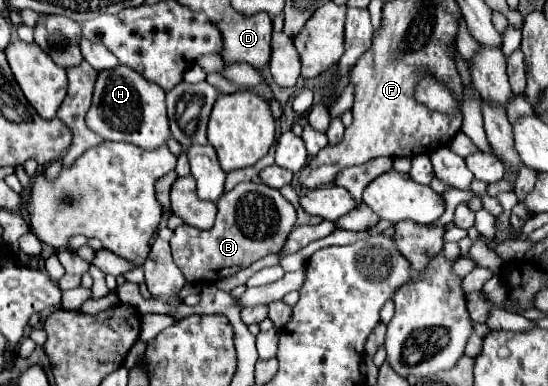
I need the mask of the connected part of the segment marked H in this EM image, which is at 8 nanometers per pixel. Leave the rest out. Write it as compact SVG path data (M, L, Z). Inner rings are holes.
M120 65L116 69L102 69L94 85L86 125L106 141L126 141L144 149L160 147L170 135L164 97L166 93L156 83L144 79L138 71L132 71L132 67Z

